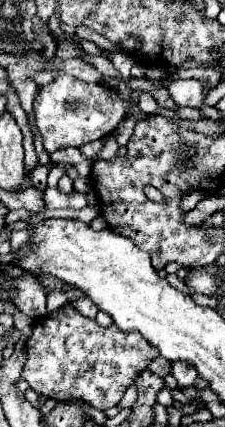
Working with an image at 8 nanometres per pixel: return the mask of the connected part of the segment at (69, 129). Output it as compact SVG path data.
M51 70L51 72L53 72L53 80L47 86L39 88L33 102L37 130L49 154L57 148L65 148L65 146L79 148L85 142L105 138L125 118L129 108L139 102L139 92L133 92L129 98L123 98L111 86L107 88L105 84L81 82L65 74L63 70Z

